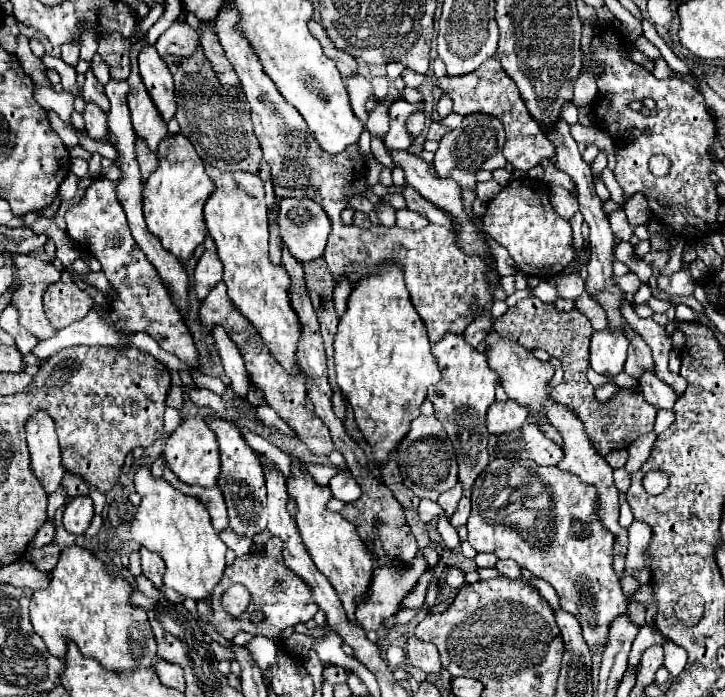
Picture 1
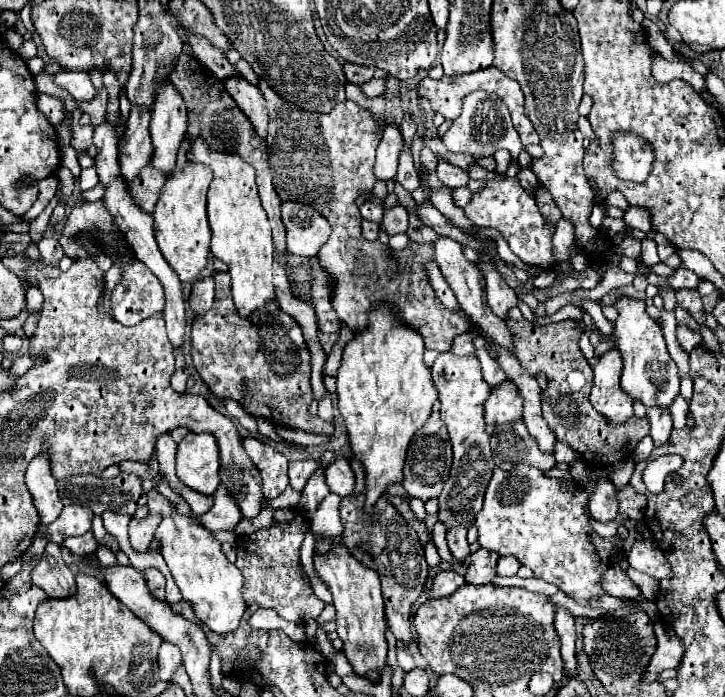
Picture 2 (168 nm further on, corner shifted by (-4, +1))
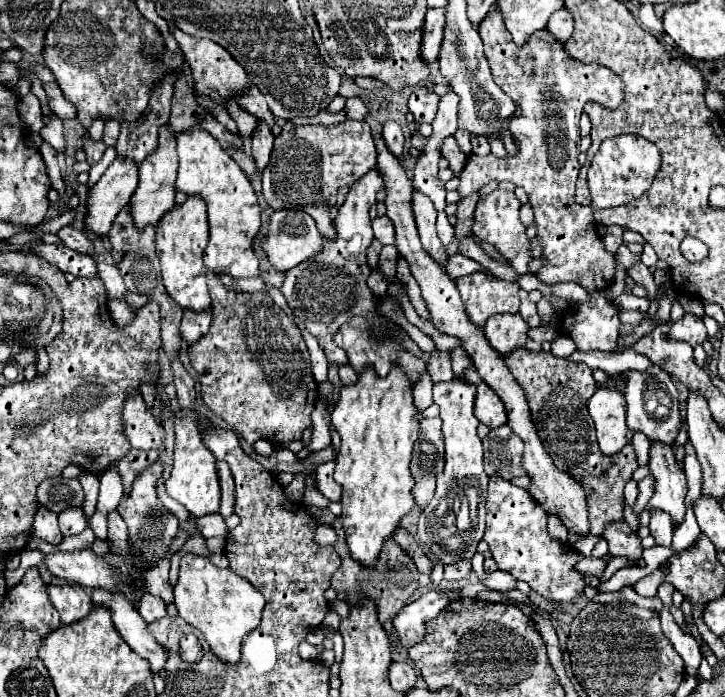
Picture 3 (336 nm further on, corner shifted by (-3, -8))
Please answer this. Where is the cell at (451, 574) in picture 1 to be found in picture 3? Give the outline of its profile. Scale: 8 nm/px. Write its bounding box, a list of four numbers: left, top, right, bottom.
[393,589,459,649]

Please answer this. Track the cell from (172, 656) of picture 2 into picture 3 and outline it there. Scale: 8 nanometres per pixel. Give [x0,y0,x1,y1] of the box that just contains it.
[91,589,165,673]

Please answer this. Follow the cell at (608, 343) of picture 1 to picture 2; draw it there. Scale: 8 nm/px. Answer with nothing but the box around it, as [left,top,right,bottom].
[590,348,634,424]

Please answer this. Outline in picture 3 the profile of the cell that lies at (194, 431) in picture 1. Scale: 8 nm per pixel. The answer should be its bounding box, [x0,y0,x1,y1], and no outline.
[165,357,221,515]

